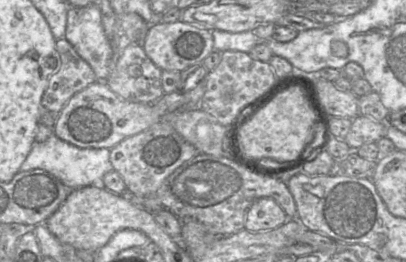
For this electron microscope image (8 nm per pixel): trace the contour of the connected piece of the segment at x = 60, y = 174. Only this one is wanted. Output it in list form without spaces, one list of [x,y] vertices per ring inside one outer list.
[[[54,133],[44,142],[35,142],[20,171],[43,169],[65,186],[78,189],[100,185],[103,176],[113,170],[108,148],[80,148],[58,138]]]

